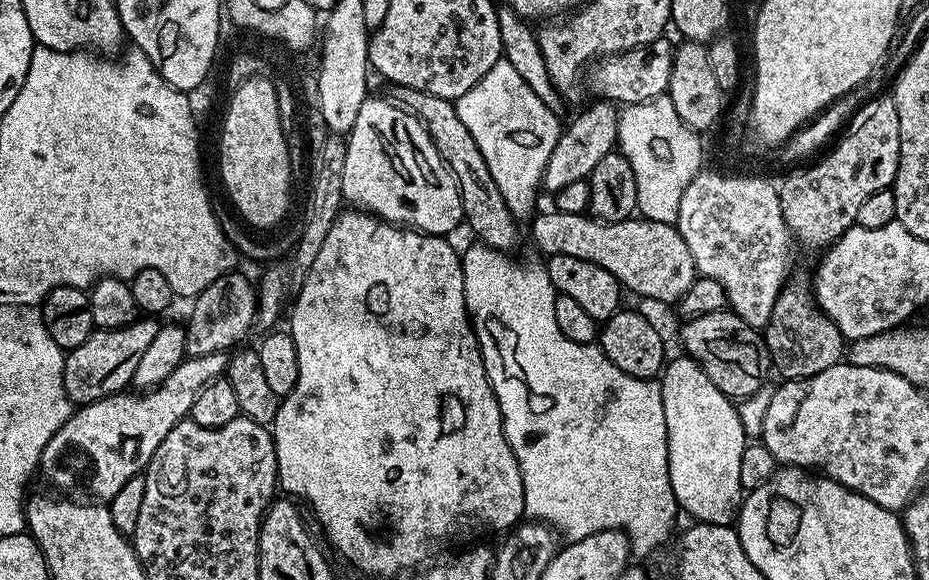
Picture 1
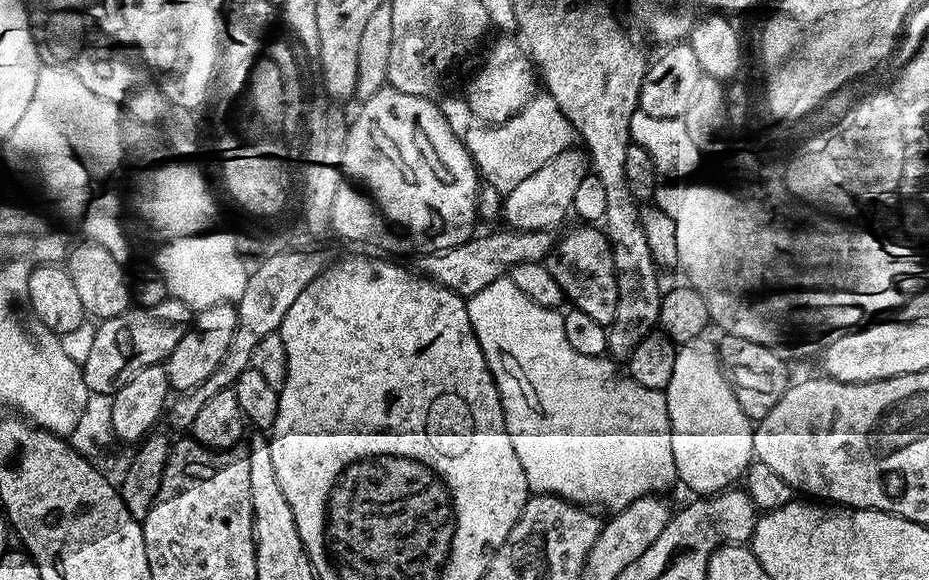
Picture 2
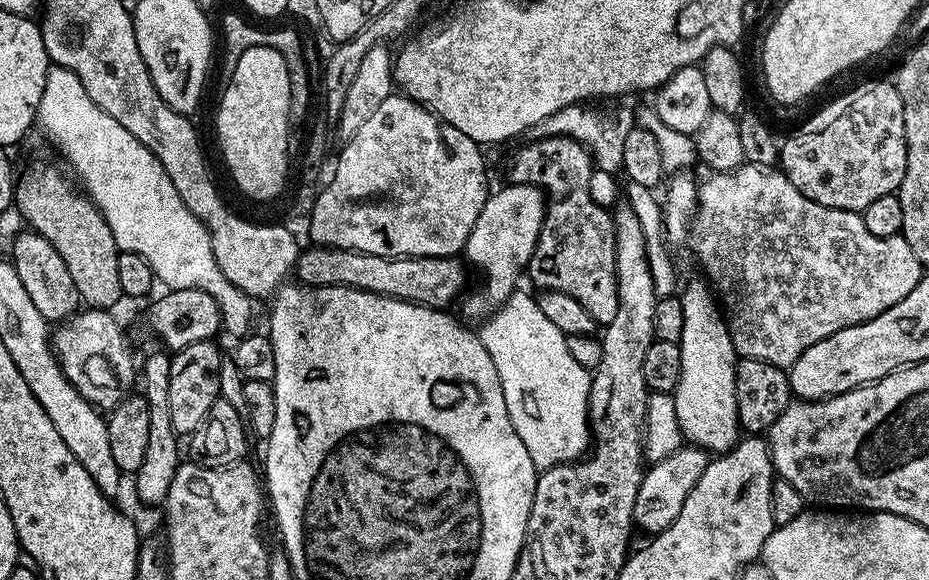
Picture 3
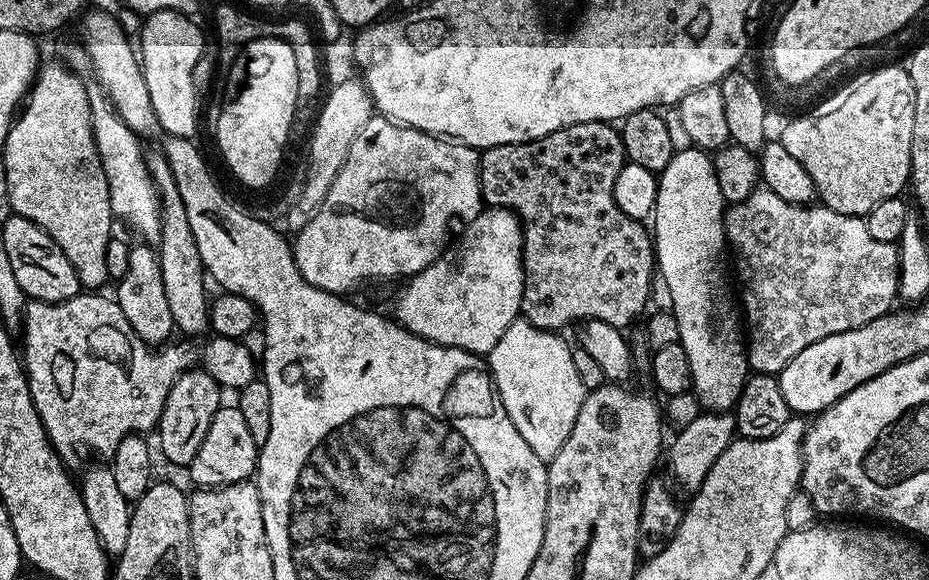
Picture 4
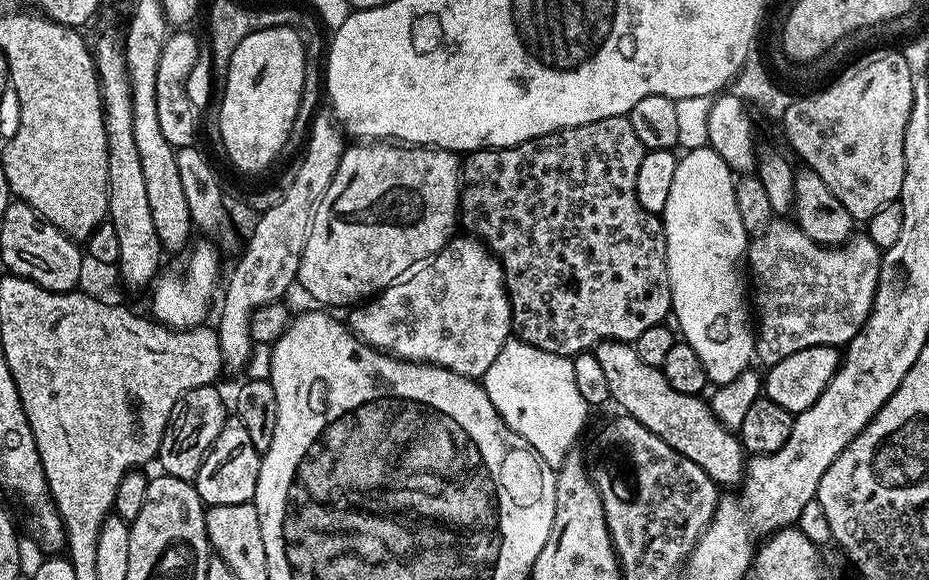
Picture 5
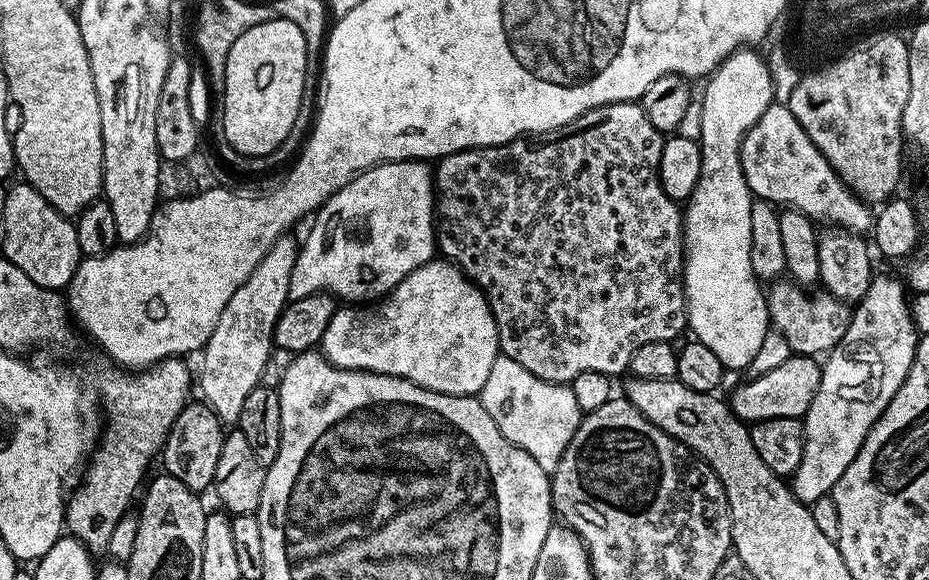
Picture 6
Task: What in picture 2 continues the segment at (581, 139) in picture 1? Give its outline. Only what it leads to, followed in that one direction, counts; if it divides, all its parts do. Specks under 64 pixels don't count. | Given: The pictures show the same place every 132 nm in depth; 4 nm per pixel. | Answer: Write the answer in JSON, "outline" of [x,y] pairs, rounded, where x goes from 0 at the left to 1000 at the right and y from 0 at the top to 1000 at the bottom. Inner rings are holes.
{"outline":[[[609,252],[605,266],[596,266],[592,279],[579,286],[571,307],[558,314],[553,328],[549,328],[540,345],[540,372],[547,378],[546,391],[551,397],[569,400],[580,393],[597,395],[597,386],[607,379],[607,371],[616,366],[618,334],[626,307],[635,302],[635,269],[628,253]]]}

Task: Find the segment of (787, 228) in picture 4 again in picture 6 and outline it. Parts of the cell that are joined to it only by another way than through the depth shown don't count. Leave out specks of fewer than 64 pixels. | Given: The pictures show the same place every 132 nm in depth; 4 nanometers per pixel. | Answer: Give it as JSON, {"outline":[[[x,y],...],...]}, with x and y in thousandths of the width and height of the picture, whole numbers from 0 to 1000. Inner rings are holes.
{"outline":[[[848,479],[836,481],[826,498],[827,548],[830,564],[841,572],[846,590],[850,590],[854,609],[872,616],[877,616],[878,607],[890,610],[911,576],[918,533],[892,503],[879,500],[875,510],[869,510],[865,503],[869,502],[862,491]]]}

